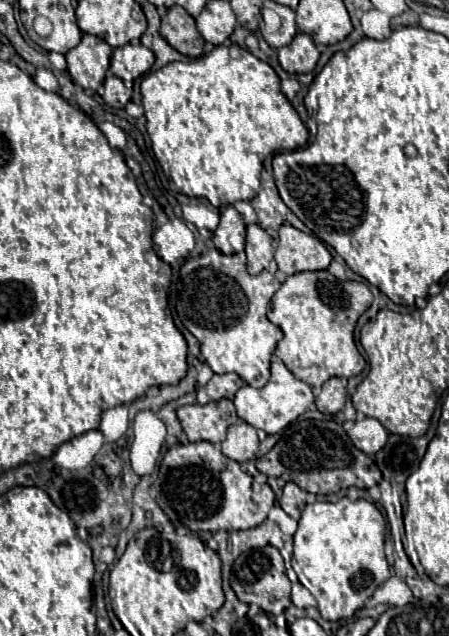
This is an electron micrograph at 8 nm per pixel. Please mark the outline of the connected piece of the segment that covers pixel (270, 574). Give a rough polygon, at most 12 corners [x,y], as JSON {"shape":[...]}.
{"shape":[[273,545],[241,553],[231,587],[241,601],[281,615],[291,583]]}

